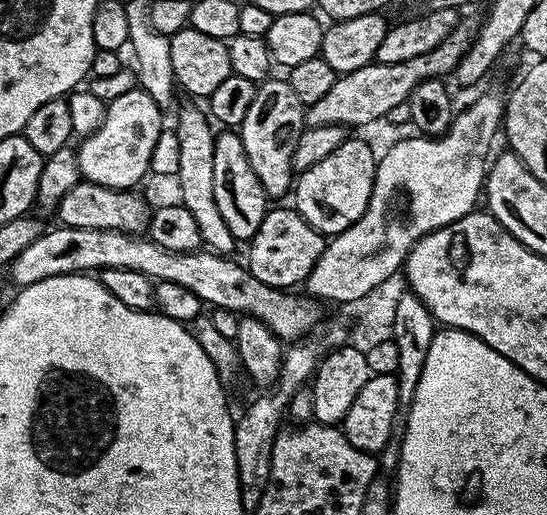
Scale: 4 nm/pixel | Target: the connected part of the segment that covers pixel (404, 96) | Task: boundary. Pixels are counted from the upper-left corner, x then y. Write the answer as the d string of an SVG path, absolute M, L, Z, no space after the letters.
M457 24L444 36L442 43L438 43L438 47L434 47L429 53L418 55L406 63L386 63L385 65L369 63L349 73L339 74L334 87L330 87L330 91L326 91L326 95L322 95L322 99L318 99L318 103L305 108L305 122L311 128L317 129L327 125L345 127L368 125L371 121L384 119L387 111L393 110L398 104L407 102L414 87L421 85L423 81L444 79L447 78L447 73L448 76L455 74L458 63L463 59L474 36L471 28L468 30L466 26L459 25Z

